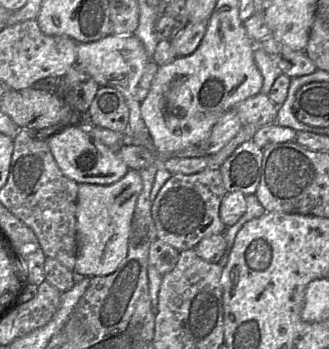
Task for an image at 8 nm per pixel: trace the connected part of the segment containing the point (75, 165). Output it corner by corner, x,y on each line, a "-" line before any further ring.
73,121
58,128
46,141
59,169
66,177
77,184
112,184
124,177
130,170
118,156
117,151
113,151
94,139
88,130
77,122

